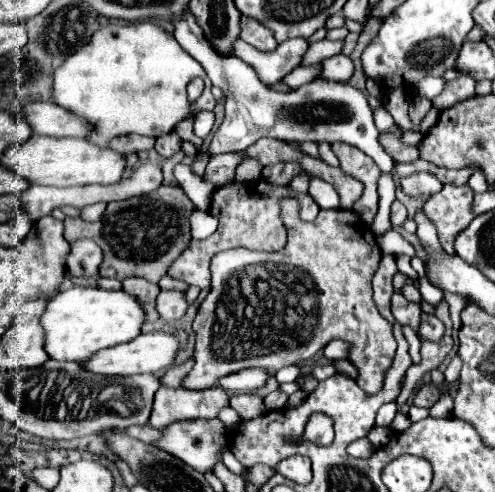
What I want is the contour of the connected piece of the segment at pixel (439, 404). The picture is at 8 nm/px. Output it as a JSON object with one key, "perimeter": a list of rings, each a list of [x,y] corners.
{"perimeter":[[[444,394],[428,412],[432,418],[444,418],[452,414],[453,405],[453,398],[449,394]]]}

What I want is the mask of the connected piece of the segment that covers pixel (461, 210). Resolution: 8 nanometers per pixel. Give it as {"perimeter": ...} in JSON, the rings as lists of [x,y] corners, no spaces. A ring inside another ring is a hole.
{"perimeter":[[[444,184],[444,188],[438,194],[432,194],[424,204],[424,212],[436,224],[440,244],[448,254],[454,254],[454,238],[458,232],[474,220],[472,196],[474,192],[466,184]]]}

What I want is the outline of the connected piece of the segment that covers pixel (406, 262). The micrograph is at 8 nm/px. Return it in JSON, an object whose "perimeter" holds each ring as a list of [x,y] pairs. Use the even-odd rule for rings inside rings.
{"perimeter":[[[398,254],[396,256],[396,264],[398,264],[398,270],[408,276],[408,278],[416,278],[416,270],[410,266],[410,258],[404,256],[404,254]]]}

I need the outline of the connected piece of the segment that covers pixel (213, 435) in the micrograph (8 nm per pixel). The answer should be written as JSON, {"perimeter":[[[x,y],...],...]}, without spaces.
{"perimeter":[[[184,420],[174,422],[172,426],[164,428],[162,440],[156,444],[158,448],[170,452],[172,456],[178,456],[188,466],[196,468],[198,472],[210,472],[214,464],[220,460],[220,448],[226,444],[226,428],[220,420]]]}

